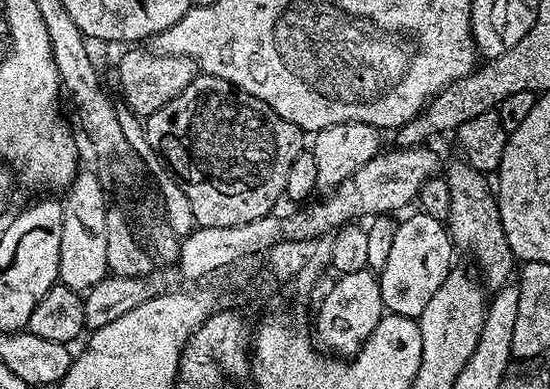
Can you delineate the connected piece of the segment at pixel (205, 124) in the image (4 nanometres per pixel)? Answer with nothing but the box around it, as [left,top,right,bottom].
[143,74,307,228]

